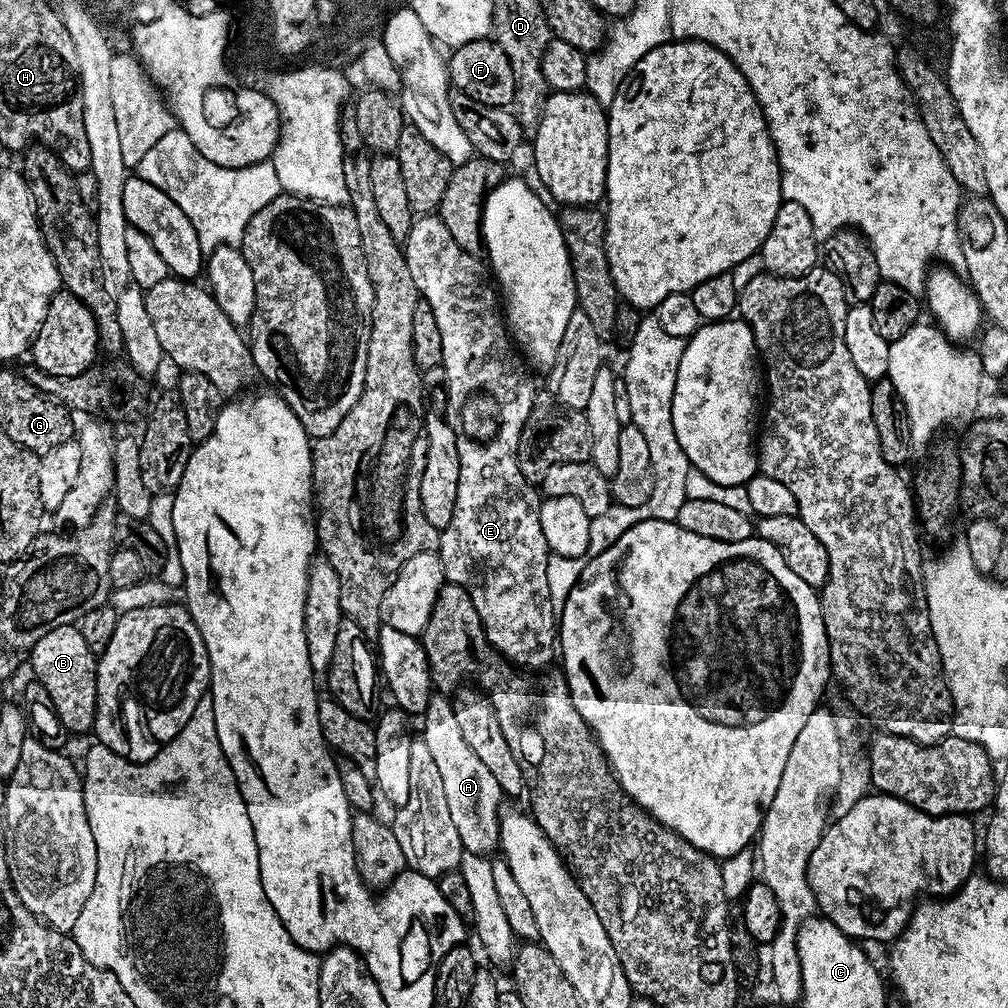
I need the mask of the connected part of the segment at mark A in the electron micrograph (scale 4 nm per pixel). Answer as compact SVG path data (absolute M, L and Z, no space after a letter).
M436 694L429 699L428 709L422 713L424 732L422 739L430 750L438 766L439 775L446 790L447 805L450 806L451 821L461 839L465 853L482 856L495 853L500 835L500 818L502 793L494 774L478 759L478 754L470 750L470 746L462 738L462 730L458 727L458 718L454 714L451 699L444 694Z

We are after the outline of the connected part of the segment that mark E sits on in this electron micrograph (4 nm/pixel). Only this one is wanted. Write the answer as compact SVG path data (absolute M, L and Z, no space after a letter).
M436 214L417 215L402 247L417 293L434 310L438 334L442 334L442 373L448 379L446 419L458 442L458 502L454 502L450 526L440 532L438 545L444 579L468 592L475 619L480 619L484 627L485 638L504 655L505 661L524 670L544 670L540 668L551 662L552 652L554 656L558 648L558 616L548 601L550 553L540 521L541 493L522 478L516 457L518 438L538 389L521 353L514 347L497 285L490 279L485 261L462 250Z

